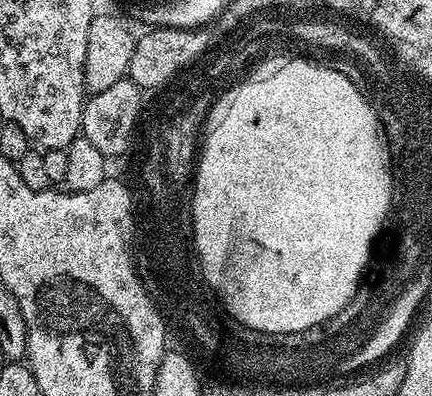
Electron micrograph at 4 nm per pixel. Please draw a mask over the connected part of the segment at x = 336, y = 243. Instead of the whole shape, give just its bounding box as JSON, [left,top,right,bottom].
[195,64,387,333]

